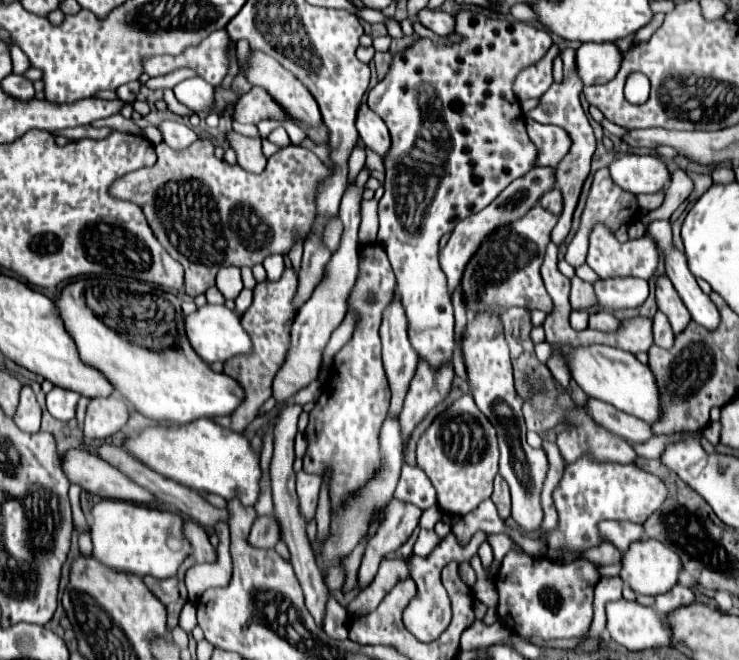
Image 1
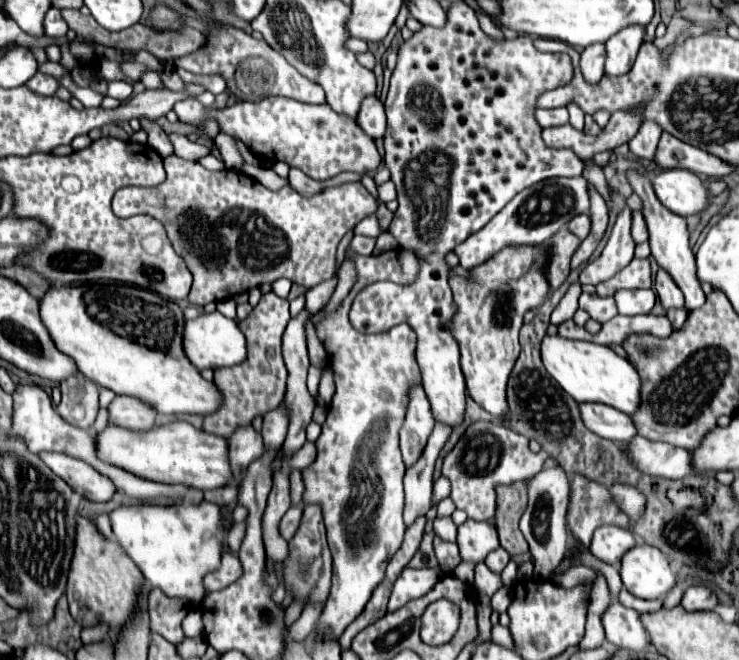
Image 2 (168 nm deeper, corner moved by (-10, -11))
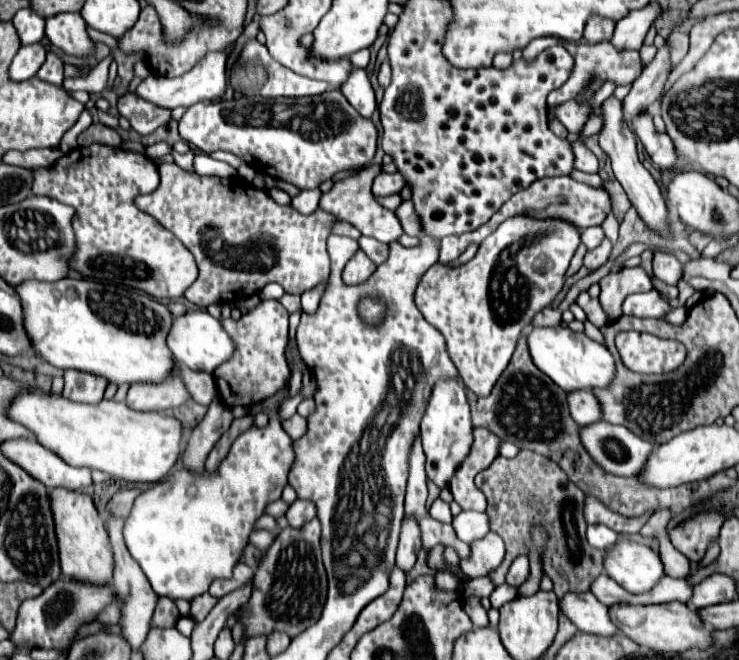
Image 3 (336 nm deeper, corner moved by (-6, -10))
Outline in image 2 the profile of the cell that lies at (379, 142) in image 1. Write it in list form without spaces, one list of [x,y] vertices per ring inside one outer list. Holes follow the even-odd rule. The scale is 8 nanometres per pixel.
[[[366,96],[360,104],[360,116],[356,118],[358,126],[368,132],[368,136],[382,138],[386,132],[386,114],[384,104],[376,96]]]

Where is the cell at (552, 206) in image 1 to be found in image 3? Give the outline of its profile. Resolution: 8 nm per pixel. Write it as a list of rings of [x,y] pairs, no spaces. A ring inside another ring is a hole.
[[[586,227],[580,231],[580,239],[582,243],[592,249],[592,247],[598,247],[600,245],[600,239],[602,239],[602,227]]]

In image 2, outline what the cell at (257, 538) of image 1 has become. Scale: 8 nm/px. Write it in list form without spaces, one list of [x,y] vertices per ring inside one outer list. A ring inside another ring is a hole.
[[[292,506],[292,508],[284,514],[284,518],[282,518],[282,522],[280,522],[280,532],[282,532],[282,536],[284,536],[286,540],[290,540],[290,538],[296,534],[296,530],[298,530],[298,526],[300,526],[300,520],[302,520],[302,508],[300,508],[300,506]]]

